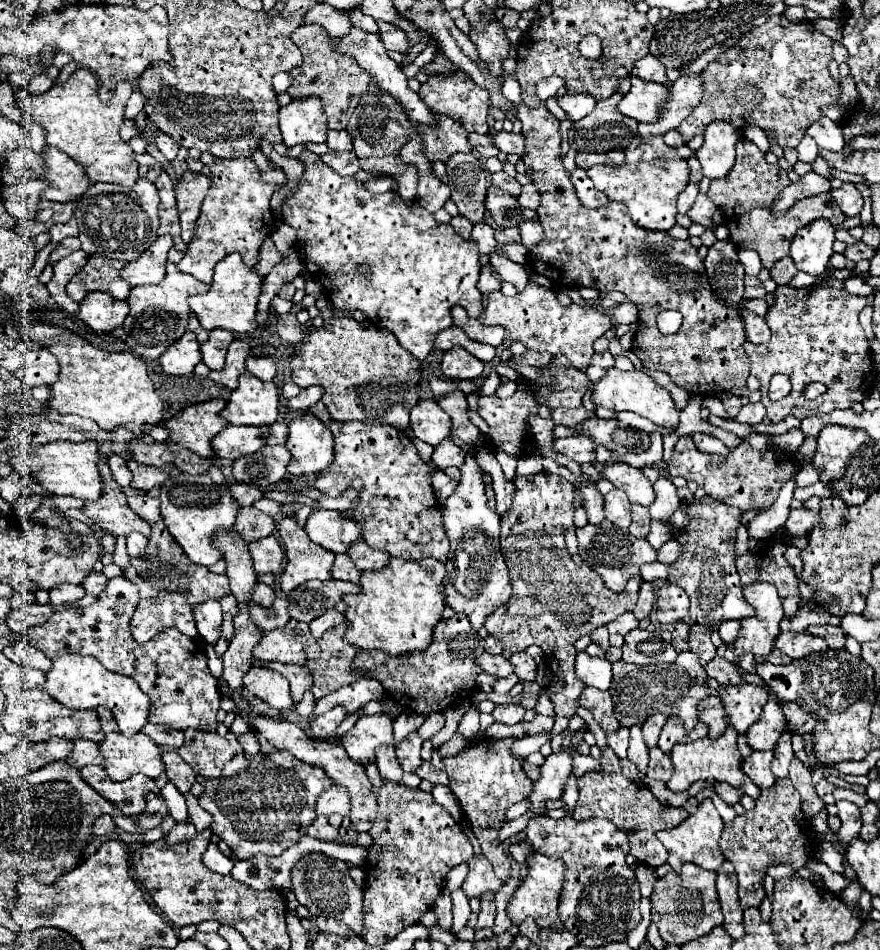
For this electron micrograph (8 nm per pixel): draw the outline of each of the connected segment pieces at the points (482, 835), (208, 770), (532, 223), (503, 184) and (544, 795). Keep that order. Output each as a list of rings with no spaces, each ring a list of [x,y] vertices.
[[[515,737],[505,739],[481,739],[471,743],[465,751],[461,751],[457,757],[443,759],[445,771],[449,775],[449,789],[457,797],[465,819],[471,821],[473,833],[481,843],[481,849],[487,853],[487,845],[499,845],[497,833],[503,825],[505,811],[527,797],[531,791],[531,781],[527,779],[523,771],[523,761],[511,755],[511,743],[515,743]]]
[[[185,729],[185,745],[177,751],[195,773],[205,779],[213,779],[221,775],[223,765],[239,755],[243,749],[235,735],[227,733],[225,737],[215,731],[197,731]]]
[[[527,219],[527,221],[519,223],[519,231],[523,237],[523,245],[527,249],[531,249],[535,243],[541,241],[541,223],[537,219]]]
[[[497,171],[497,173],[493,173],[493,177],[491,177],[491,183],[493,183],[495,187],[499,187],[499,189],[503,189],[503,191],[511,193],[513,197],[517,197],[517,195],[521,193],[521,185],[519,185],[519,183],[517,183],[513,177],[505,175],[503,171]]]
[[[581,727],[573,733],[571,743],[567,747],[561,747],[561,751],[551,753],[545,757],[545,763],[541,765],[541,777],[533,781],[533,793],[529,793],[527,803],[533,817],[545,815],[545,801],[547,799],[561,799],[563,787],[571,775],[573,767],[573,753],[577,751],[577,745],[583,741],[583,737],[589,733],[589,727]]]

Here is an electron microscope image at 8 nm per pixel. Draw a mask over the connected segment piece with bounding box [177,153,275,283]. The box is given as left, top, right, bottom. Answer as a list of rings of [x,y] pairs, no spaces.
[[[201,153],[201,159],[211,169],[213,185],[203,201],[201,215],[195,227],[195,235],[187,245],[185,257],[177,263],[177,269],[197,277],[203,283],[213,281],[213,267],[229,253],[239,251],[243,262],[250,268],[257,263],[257,251],[261,247],[261,233],[273,231],[273,215],[269,207],[275,183],[263,181],[261,171],[249,157],[241,159],[217,159],[211,153]]]

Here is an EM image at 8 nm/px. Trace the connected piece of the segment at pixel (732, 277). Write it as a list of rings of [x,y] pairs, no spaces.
[[[727,239],[709,247],[705,269],[709,273],[709,285],[717,291],[719,297],[723,297],[729,305],[739,305],[743,301],[745,271],[737,251]]]

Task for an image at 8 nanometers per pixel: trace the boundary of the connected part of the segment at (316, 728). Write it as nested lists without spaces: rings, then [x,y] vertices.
[[[337,705],[337,707],[333,707],[331,711],[327,711],[325,715],[313,719],[313,721],[309,723],[309,733],[311,733],[311,737],[315,737],[315,739],[319,739],[319,741],[327,741],[327,739],[335,737],[335,729],[337,729],[339,723],[345,719],[345,715],[347,715],[347,711],[345,711],[341,705]]]

